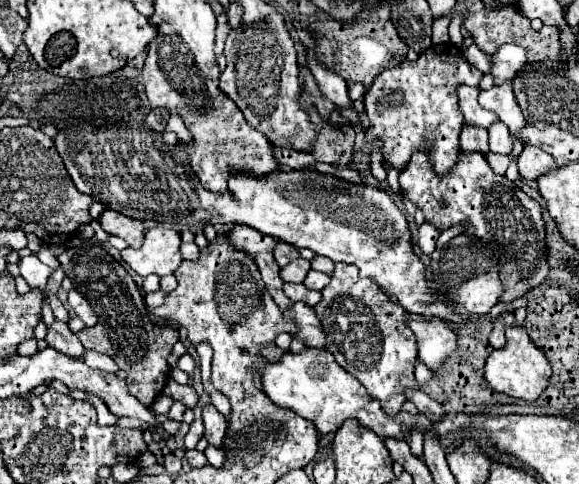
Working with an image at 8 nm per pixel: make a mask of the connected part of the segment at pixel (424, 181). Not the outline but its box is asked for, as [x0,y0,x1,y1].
[400,151,548,303]

